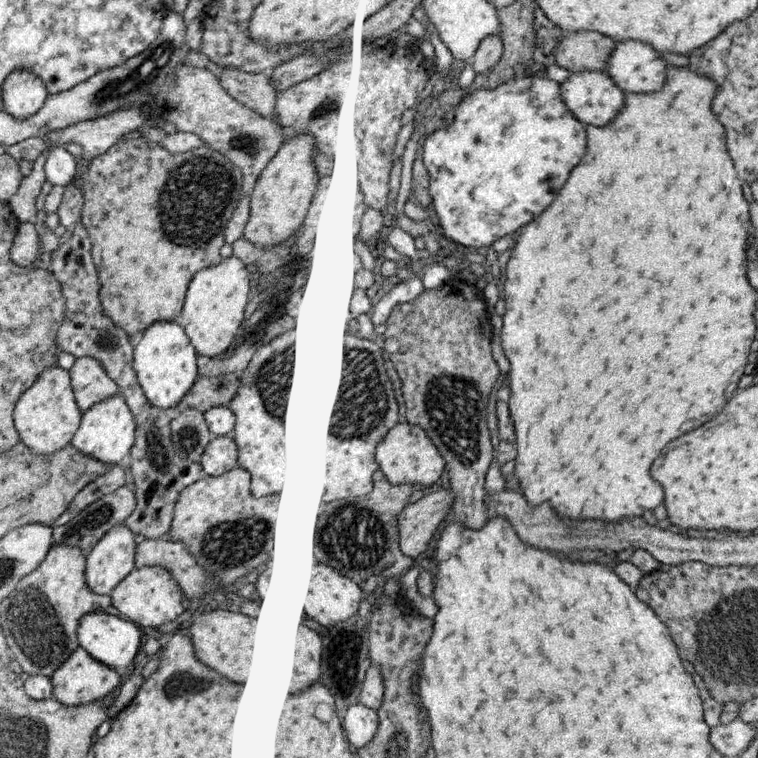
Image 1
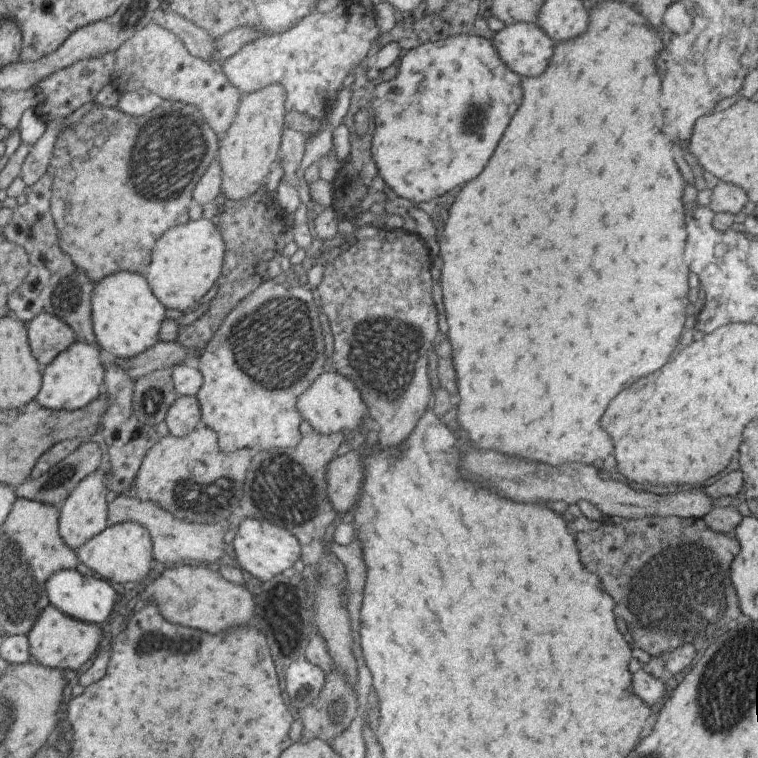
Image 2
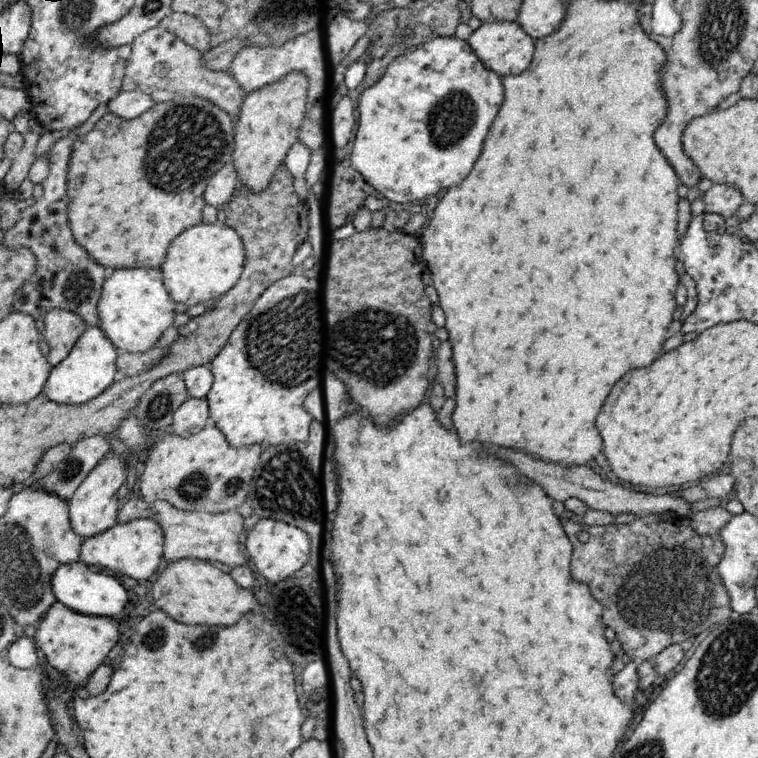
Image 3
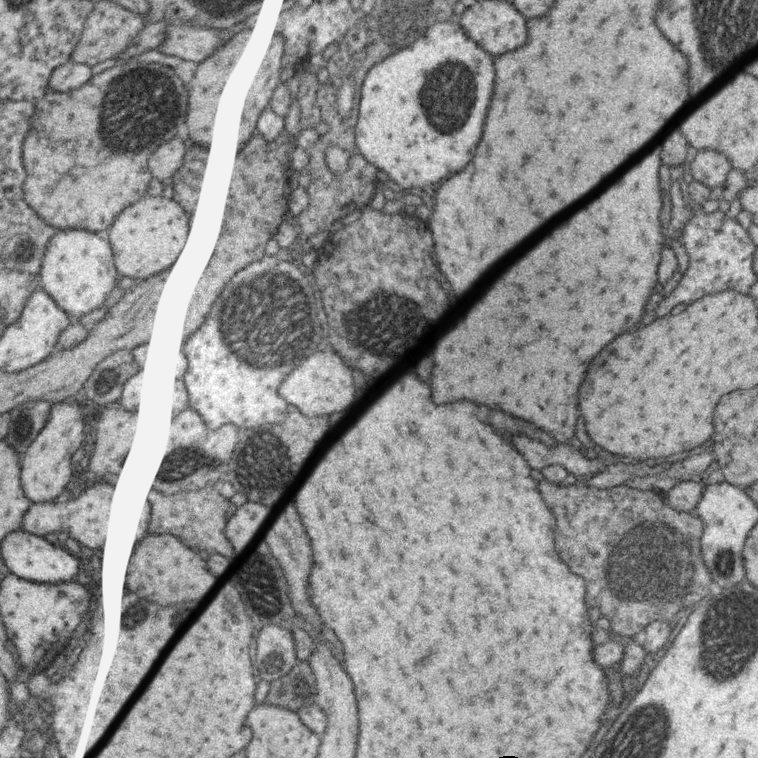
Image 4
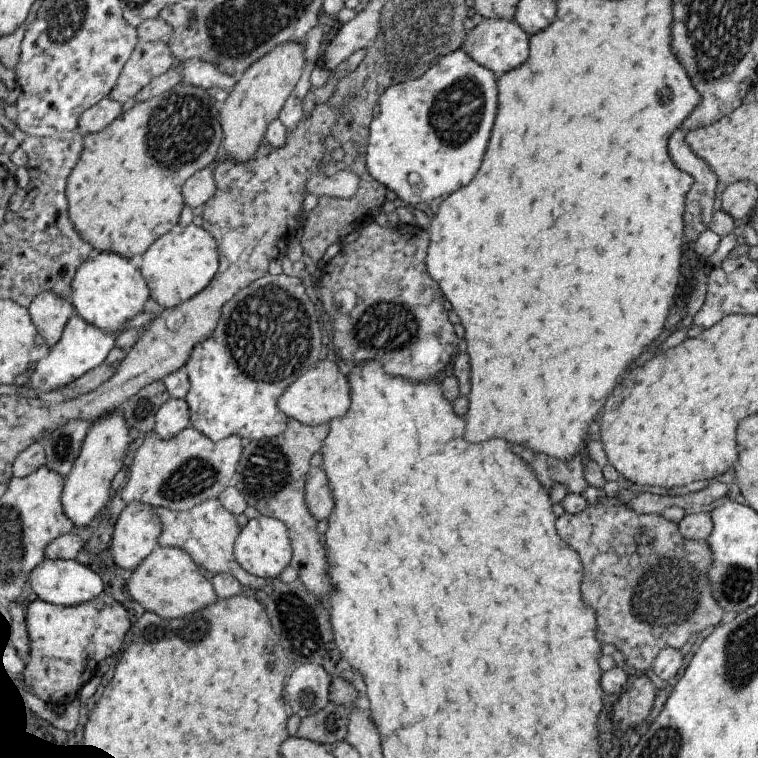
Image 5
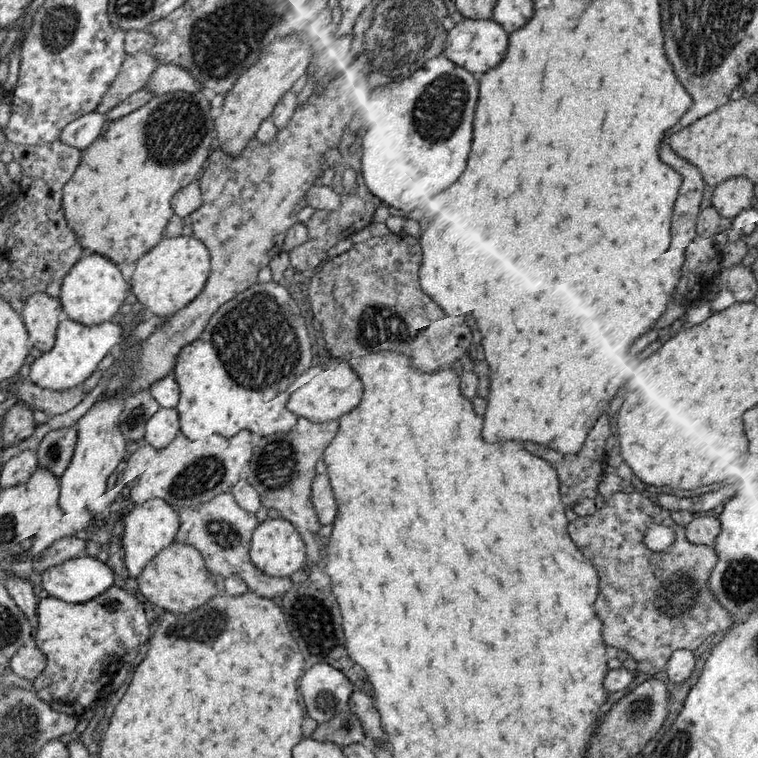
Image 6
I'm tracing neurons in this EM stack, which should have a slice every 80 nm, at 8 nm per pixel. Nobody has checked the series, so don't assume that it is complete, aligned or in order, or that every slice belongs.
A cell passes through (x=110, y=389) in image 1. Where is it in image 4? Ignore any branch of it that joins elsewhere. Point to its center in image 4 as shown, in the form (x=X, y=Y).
(x=9, y=289)

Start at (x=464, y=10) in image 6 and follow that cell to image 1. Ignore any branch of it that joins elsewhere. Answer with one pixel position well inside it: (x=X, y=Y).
(x=578, y=51)

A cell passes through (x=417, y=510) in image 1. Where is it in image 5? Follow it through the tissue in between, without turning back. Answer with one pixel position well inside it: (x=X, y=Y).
(x=317, y=498)

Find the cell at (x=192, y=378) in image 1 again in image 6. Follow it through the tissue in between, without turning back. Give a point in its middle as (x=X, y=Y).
(x=94, y=292)

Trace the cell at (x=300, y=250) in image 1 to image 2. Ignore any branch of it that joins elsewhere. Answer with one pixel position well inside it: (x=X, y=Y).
(x=291, y=149)

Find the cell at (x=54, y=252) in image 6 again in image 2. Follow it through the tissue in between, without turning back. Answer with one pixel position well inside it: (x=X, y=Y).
(x=54, y=285)

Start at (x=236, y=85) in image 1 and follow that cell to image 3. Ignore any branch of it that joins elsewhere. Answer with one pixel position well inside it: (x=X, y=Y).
(x=190, y=32)

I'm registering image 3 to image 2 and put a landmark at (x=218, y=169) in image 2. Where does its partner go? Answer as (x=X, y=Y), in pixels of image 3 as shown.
(x=233, y=169)

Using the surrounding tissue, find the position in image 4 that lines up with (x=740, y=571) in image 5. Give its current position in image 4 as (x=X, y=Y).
(x=722, y=546)

